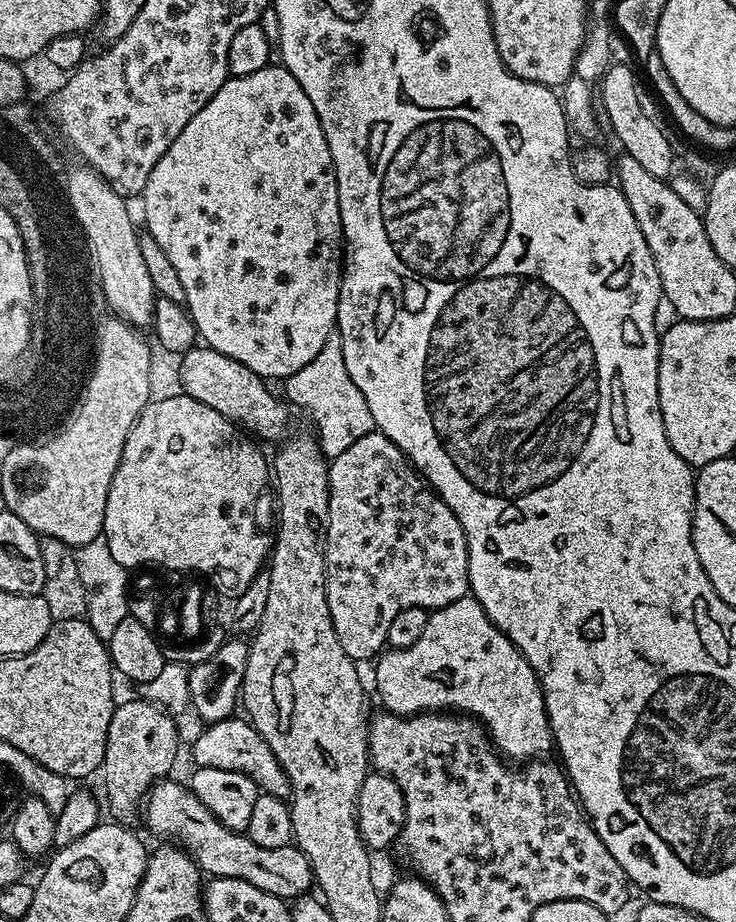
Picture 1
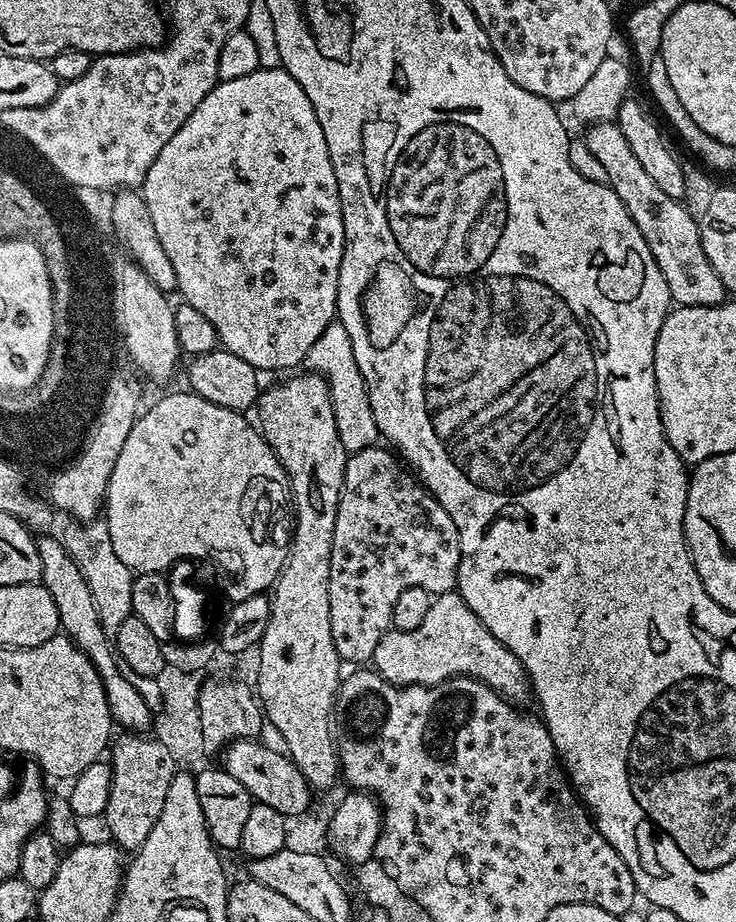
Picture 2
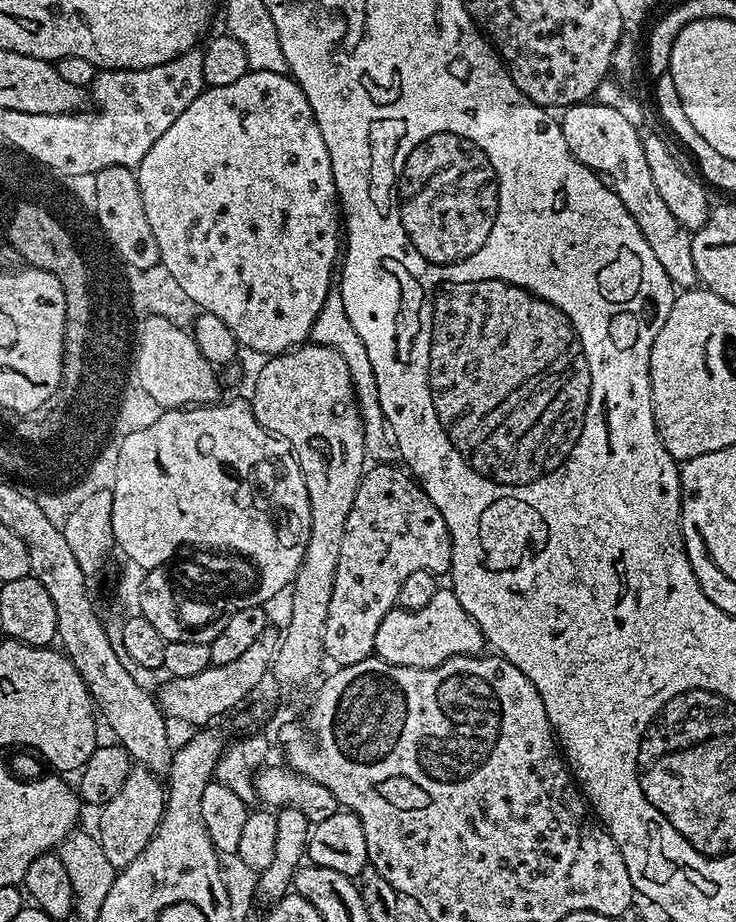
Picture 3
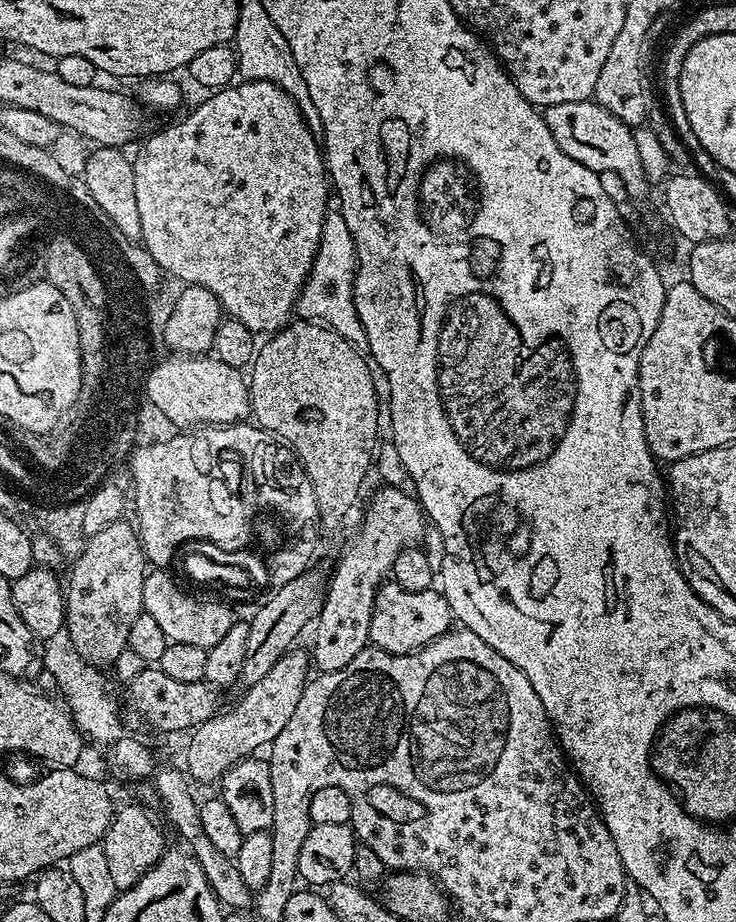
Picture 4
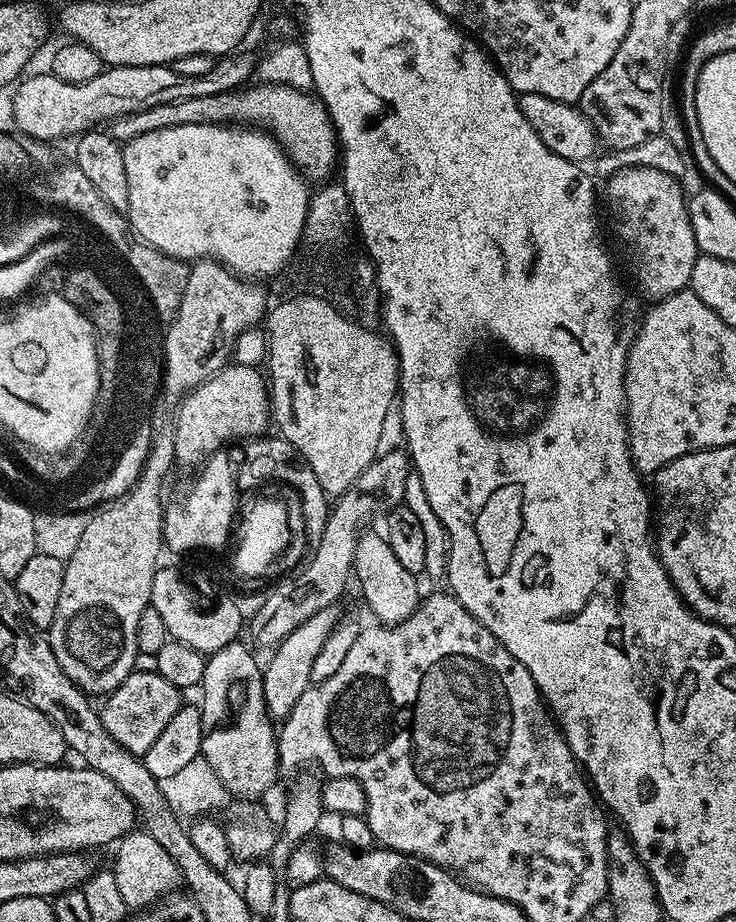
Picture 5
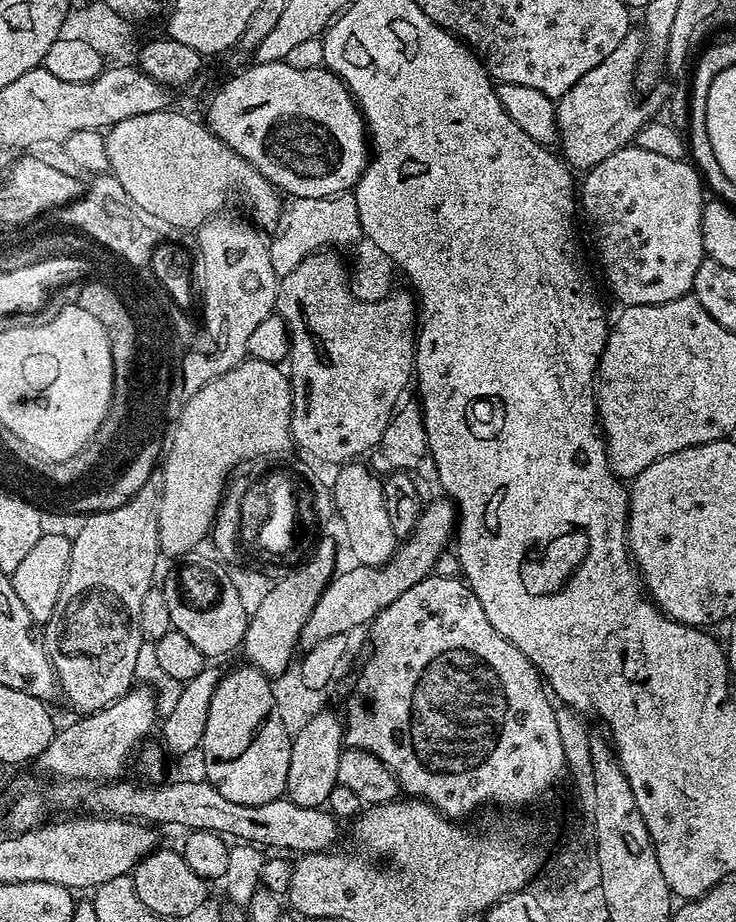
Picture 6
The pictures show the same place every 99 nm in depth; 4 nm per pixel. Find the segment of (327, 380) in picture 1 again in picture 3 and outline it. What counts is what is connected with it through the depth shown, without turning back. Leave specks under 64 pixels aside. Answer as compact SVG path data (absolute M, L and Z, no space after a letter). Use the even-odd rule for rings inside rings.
M332 290L328 293L326 302L323 303L322 310L319 311L314 320L314 326L311 327L309 339L315 344L330 345L331 348L342 354L343 361L346 362L363 426L365 457L371 463L395 463L398 453L388 431L387 420L382 414L381 403L378 402L378 386L374 379L370 356L366 351L366 346L362 346L362 338L355 333L354 326L351 325L350 318L346 315L346 308L342 303L341 294L338 290Z

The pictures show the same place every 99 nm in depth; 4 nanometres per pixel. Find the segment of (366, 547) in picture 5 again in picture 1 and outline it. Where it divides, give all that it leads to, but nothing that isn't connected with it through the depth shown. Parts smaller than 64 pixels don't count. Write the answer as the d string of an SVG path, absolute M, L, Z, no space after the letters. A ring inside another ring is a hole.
M471 594L458 598L458 602L450 602L450 606L435 609L429 615L422 638L418 638L414 646L381 651L375 664L376 692L392 716L407 718L418 716L421 712L441 710L467 714L484 725L496 751L509 761L527 762L547 757L553 751L554 741L540 679L514 642L510 642L510 638L494 626L486 610L482 610Z

